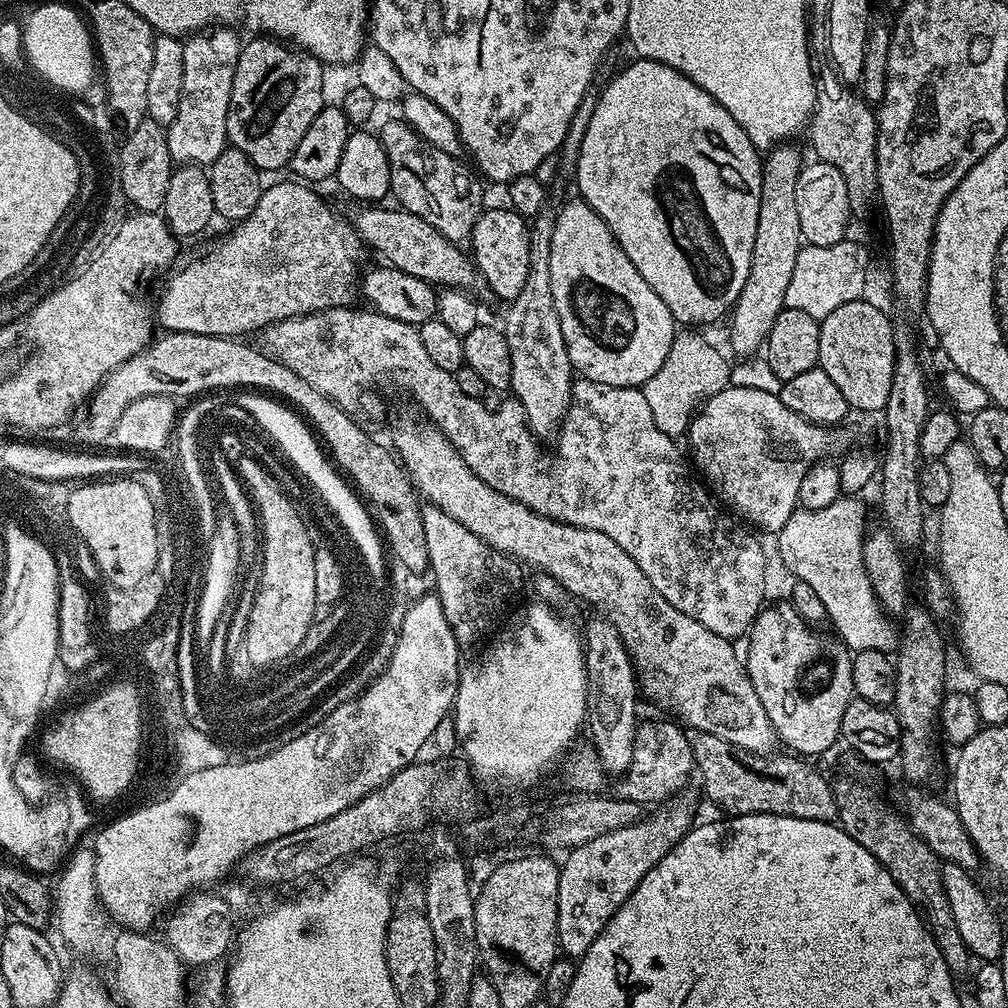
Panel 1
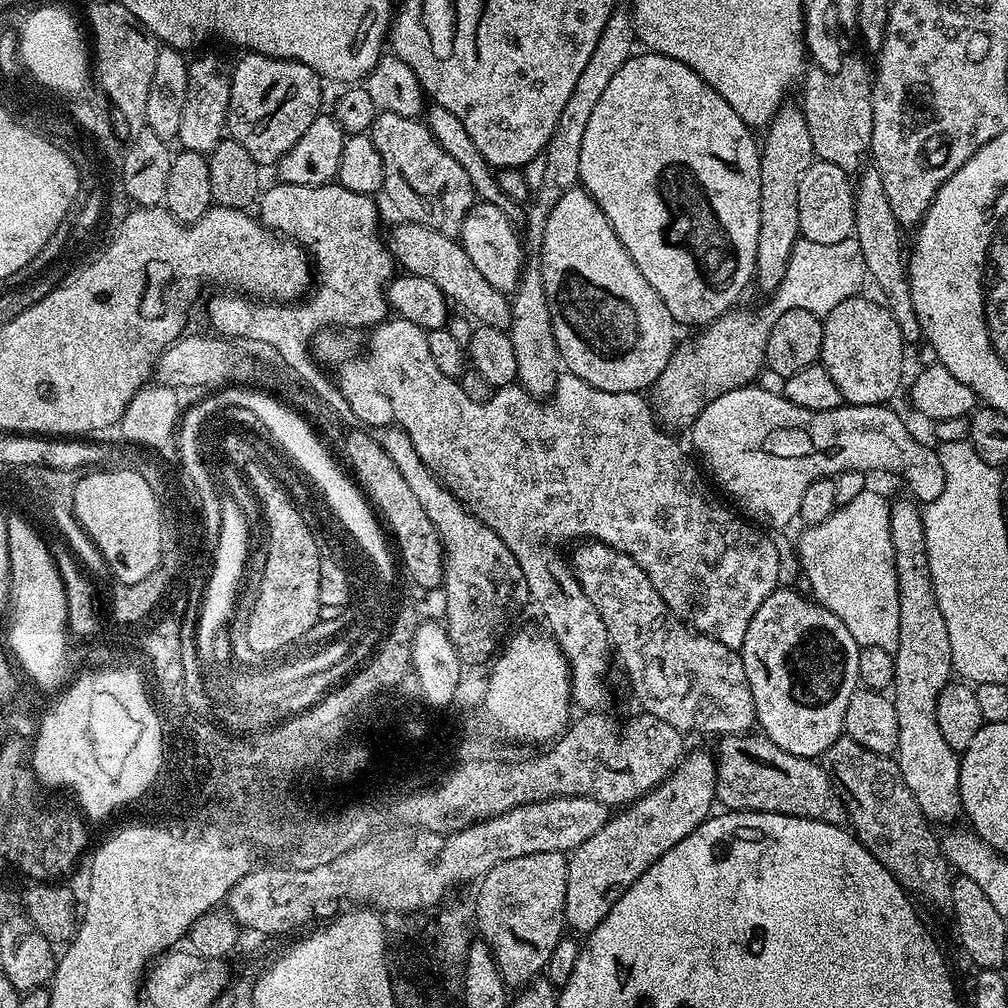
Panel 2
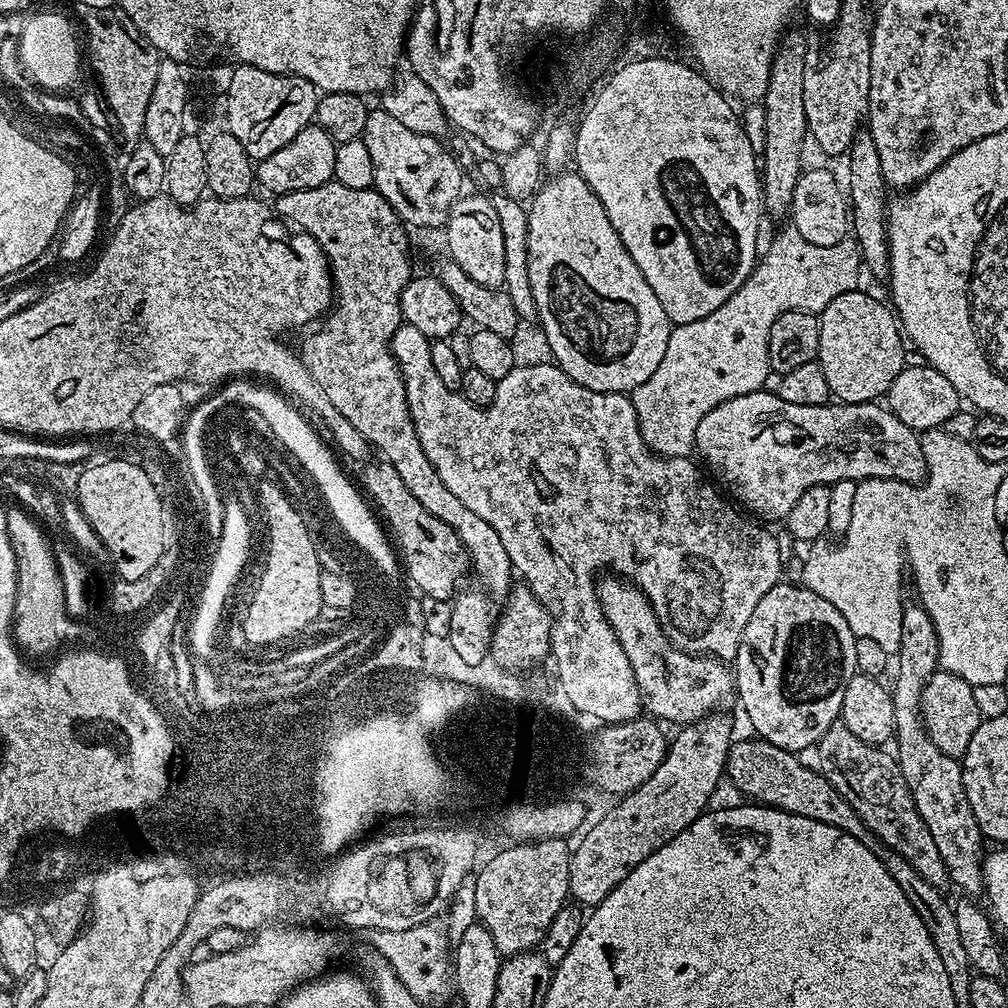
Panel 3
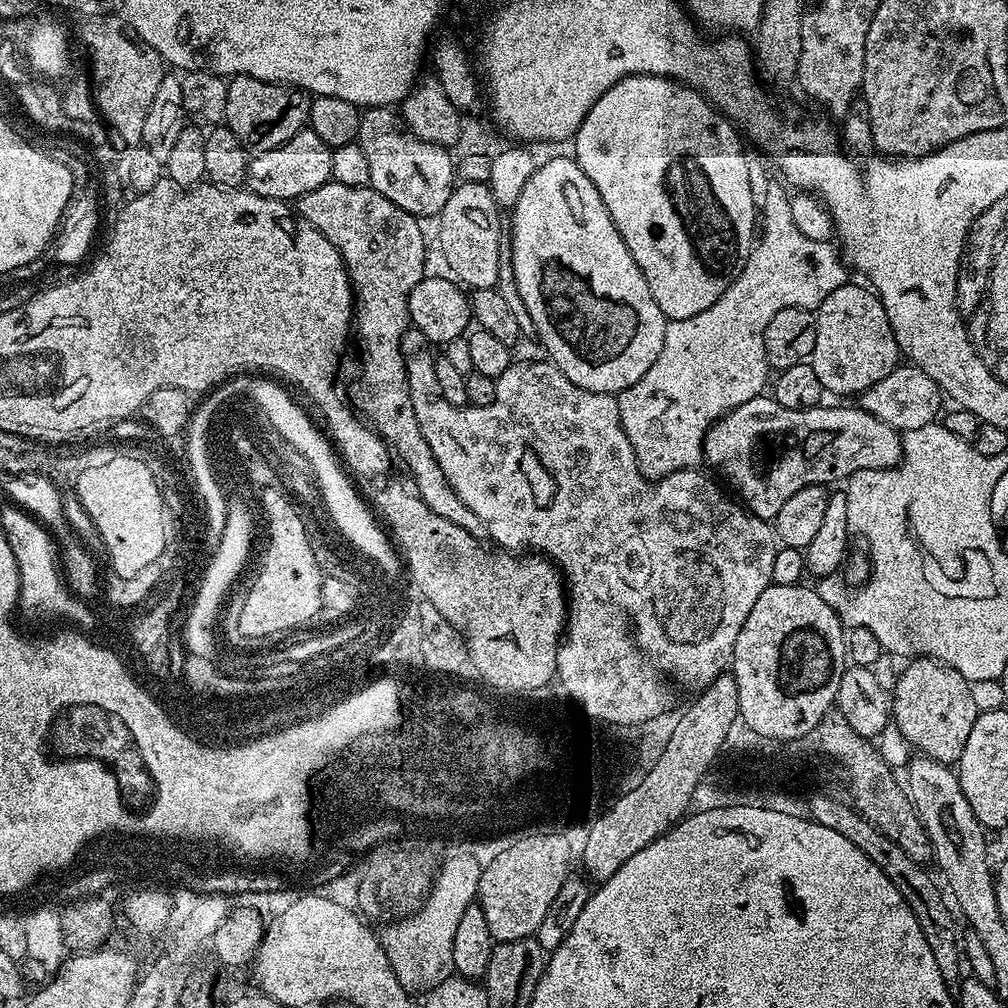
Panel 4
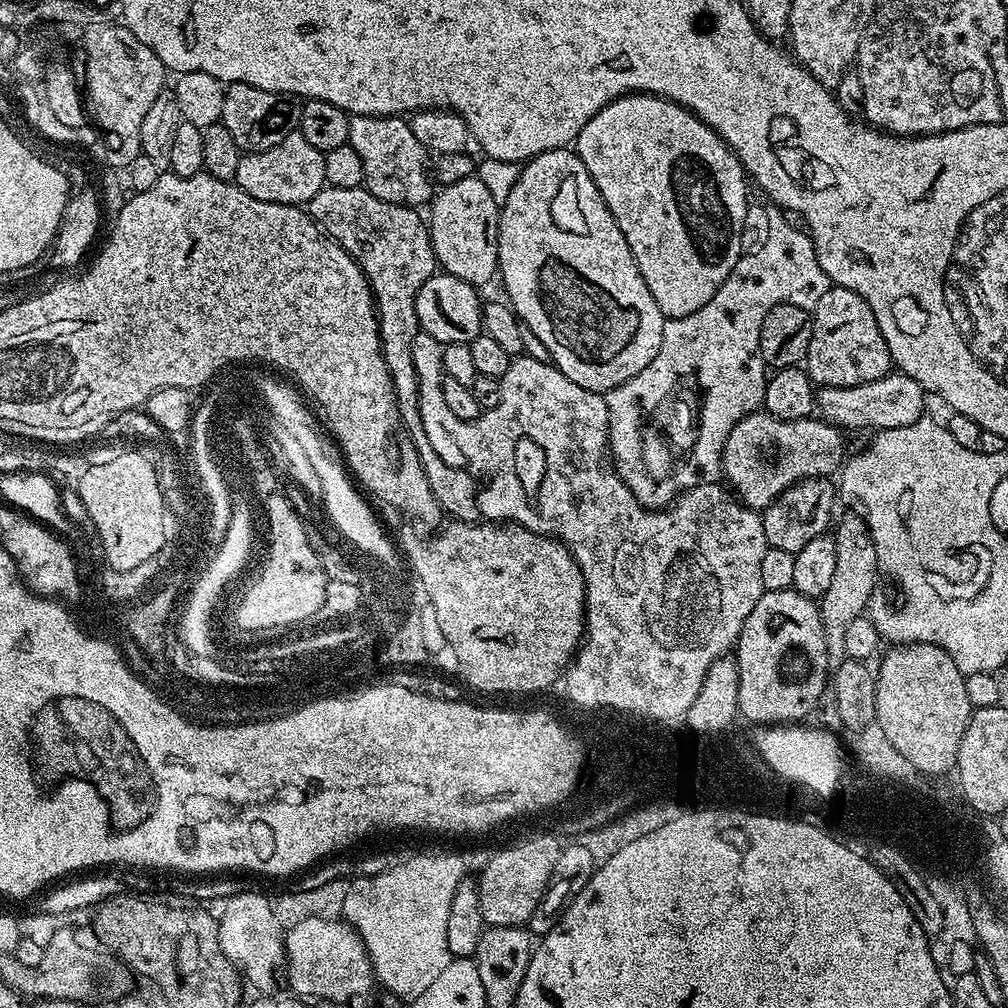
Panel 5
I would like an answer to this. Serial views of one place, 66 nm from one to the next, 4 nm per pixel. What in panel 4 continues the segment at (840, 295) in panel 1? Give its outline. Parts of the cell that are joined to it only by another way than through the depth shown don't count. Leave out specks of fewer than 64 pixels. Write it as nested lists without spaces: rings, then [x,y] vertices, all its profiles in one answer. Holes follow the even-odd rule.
[[[768,188],[764,196],[762,192],[762,231],[738,278],[734,278],[726,294],[722,294],[714,306],[702,310],[702,314],[694,314],[694,318],[669,320],[658,362],[654,362],[654,366],[650,366],[650,370],[646,370],[646,374],[634,382],[634,386],[622,390],[616,396],[620,429],[626,434],[645,478],[655,482],[671,472],[699,469],[705,463],[704,436],[713,424],[730,410],[750,402],[750,398],[765,391],[770,369],[764,335],[766,326],[770,326],[770,318],[774,318],[778,310],[787,308],[815,310],[824,301],[826,294],[834,294],[838,286],[849,283],[849,269],[841,253],[837,249],[835,252],[831,246],[827,240],[815,241],[798,230],[789,194],[780,188]]]

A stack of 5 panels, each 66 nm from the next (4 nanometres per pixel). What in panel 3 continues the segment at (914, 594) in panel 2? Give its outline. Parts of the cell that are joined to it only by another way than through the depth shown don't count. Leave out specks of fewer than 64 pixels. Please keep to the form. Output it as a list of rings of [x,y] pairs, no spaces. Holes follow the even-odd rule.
[[[910,602],[904,604],[904,613],[902,614],[902,638],[900,639],[900,651],[898,659],[895,661],[894,672],[896,668],[896,685],[891,685],[890,691],[892,693],[892,701],[894,702],[894,722],[896,723],[896,730],[894,733],[894,755],[896,763],[899,764],[902,770],[902,778],[906,778],[906,786],[910,790],[910,794],[914,798],[914,806],[918,806],[918,814],[922,814],[922,822],[926,822],[926,830],[930,830],[930,835],[934,837],[934,842],[938,845],[938,854],[942,854],[942,862],[946,862],[946,870],[948,871],[947,879],[953,884],[956,883],[958,887],[964,891],[963,895],[968,898],[976,898],[976,895],[981,895],[984,892],[984,865],[982,863],[986,855],[986,841],[980,834],[980,827],[974,818],[974,810],[970,810],[970,798],[966,798],[966,786],[964,785],[964,769],[960,760],[950,758],[946,754],[942,754],[942,750],[938,750],[938,746],[934,746],[934,742],[930,742],[928,731],[924,728],[924,720],[920,717],[920,698],[922,690],[926,686],[926,682],[938,670],[940,663],[940,647],[938,646],[938,634],[934,630],[934,622],[930,618],[930,614],[926,611],[923,604],[919,602]]]

